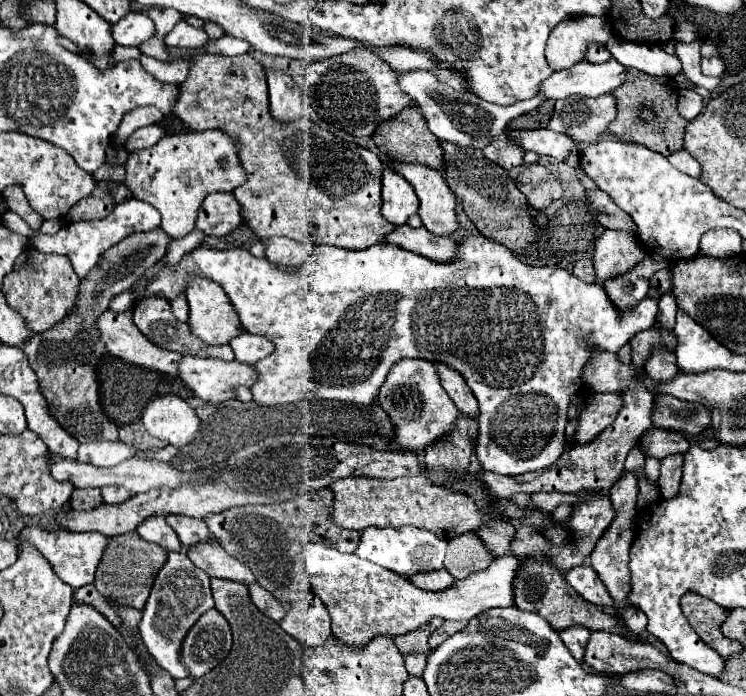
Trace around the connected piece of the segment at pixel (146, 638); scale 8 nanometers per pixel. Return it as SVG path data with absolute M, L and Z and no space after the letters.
M168 552L168 560L160 568L154 580L154 586L142 610L142 620L138 628L140 628L140 636L148 652L170 676L174 678L188 676L188 670L178 662L178 650L190 626L210 608L214 608L214 600L212 600L212 590L210 590L210 578L206 576L206 572L194 566L186 554Z

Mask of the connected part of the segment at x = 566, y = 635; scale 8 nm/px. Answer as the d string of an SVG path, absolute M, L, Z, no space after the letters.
M570 626L570 628L566 628L566 630L560 632L562 642L566 644L566 648L570 650L570 654L572 654L578 662L582 662L584 646L586 646L590 634L592 634L592 630L588 630L588 628L580 628L580 626Z

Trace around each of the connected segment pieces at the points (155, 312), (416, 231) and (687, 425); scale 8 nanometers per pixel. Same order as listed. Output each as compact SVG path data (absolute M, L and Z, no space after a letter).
M142 298L134 304L134 324L138 326L138 330L156 346L164 348L164 350L172 350L172 352L178 352L178 354L190 354L190 356L200 356L200 358L222 358L226 362L234 360L234 352L228 344L224 346L212 346L212 344L206 344L202 342L200 338L196 338L188 324L184 322L178 322L172 314L172 308L170 308L170 302L166 298Z
M408 224L396 226L392 232L388 232L382 238L384 244L394 244L400 246L408 252L446 262L454 258L454 250L458 240L452 236L434 236L432 232L426 232L426 228L410 228Z
M658 394L654 398L652 422L656 428L682 432L686 436L694 436L710 428L712 416L710 408L694 402L680 400L670 394Z

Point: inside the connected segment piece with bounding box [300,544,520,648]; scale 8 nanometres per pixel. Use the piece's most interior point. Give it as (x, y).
(365, 600)

